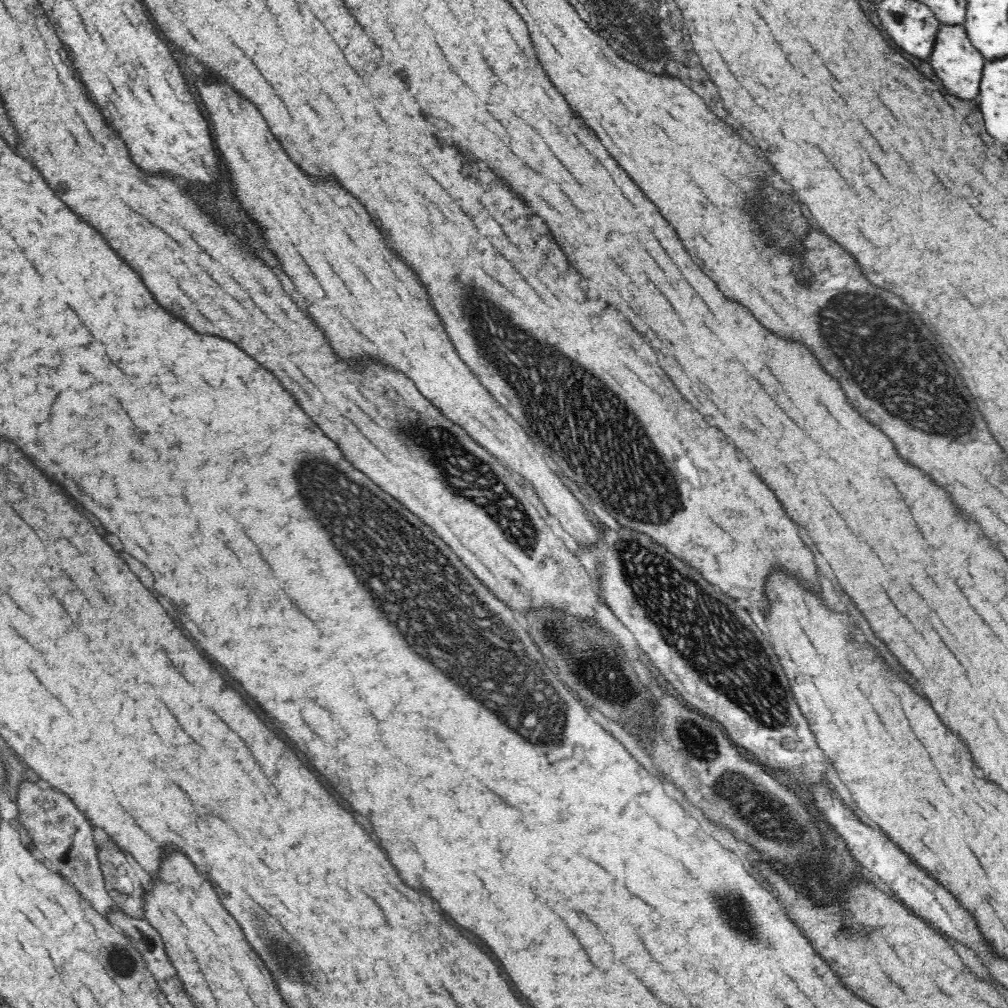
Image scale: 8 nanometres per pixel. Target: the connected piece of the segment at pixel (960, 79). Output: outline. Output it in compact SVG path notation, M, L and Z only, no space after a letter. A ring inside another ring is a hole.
M963 24L941 25L937 32L932 54L928 58L936 76L942 80L946 92L960 98L960 100L974 100L976 96L979 96L978 88L986 61L982 53L974 48L974 45L966 36L966 29Z

